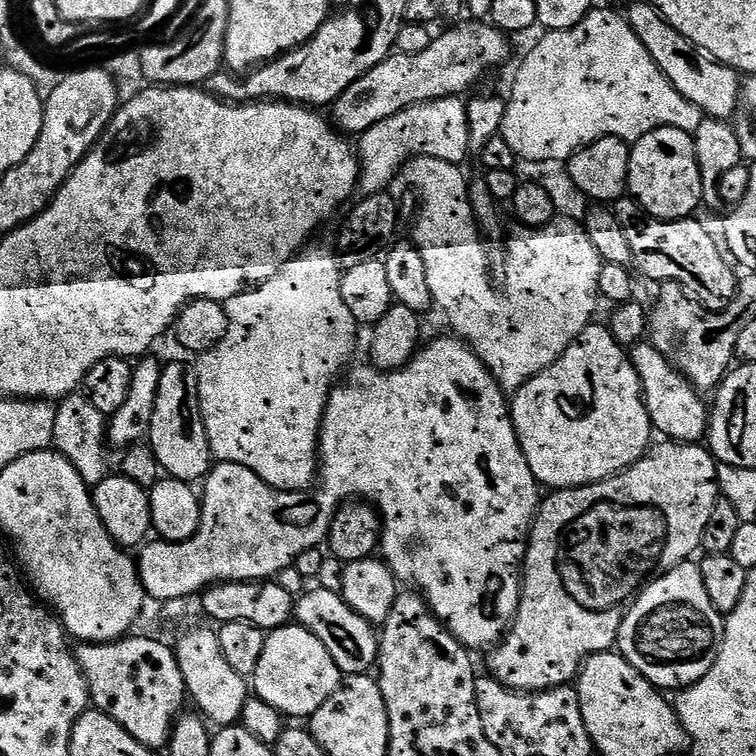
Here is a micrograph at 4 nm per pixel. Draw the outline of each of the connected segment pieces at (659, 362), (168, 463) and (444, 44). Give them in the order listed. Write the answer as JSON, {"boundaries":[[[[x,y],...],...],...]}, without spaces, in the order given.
{"boundaries":[[[[641,342],[631,349],[630,359],[636,367],[640,385],[644,391],[644,404],[652,419],[652,427],[661,437],[672,442],[694,444],[705,439],[710,423],[710,408],[699,391],[685,380],[684,375],[673,368],[672,363],[651,343]]],[[[164,364],[162,382],[158,382],[158,402],[154,402],[154,422],[148,432],[148,440],[161,469],[171,479],[200,482],[214,466],[214,457],[206,438],[206,426],[202,422],[198,376],[189,365],[188,368],[184,364]]],[[[482,20],[469,21],[446,29],[441,36],[439,33],[432,39],[430,46],[426,46],[426,50],[422,50],[422,54],[396,52],[387,56],[382,62],[378,62],[378,66],[374,66],[366,74],[362,74],[362,78],[358,78],[358,82],[354,82],[354,86],[346,89],[332,103],[330,106],[331,123],[341,133],[349,134],[348,132],[353,132],[353,134],[359,134],[370,130],[370,126],[374,126],[410,106],[418,106],[435,100],[445,100],[451,96],[463,97],[464,91],[470,89],[486,72],[502,65],[510,56],[509,37],[505,33],[498,31],[491,23]]]]}

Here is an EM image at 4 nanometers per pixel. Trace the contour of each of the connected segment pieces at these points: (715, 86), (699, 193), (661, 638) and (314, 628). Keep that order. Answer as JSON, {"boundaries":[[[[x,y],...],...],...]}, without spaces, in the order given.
{"boundaries":[[[[650,2],[630,5],[626,19],[634,34],[638,34],[642,46],[646,46],[650,58],[654,58],[662,74],[666,74],[672,92],[682,94],[690,102],[694,102],[694,106],[698,106],[705,117],[714,120],[735,117],[742,85],[736,69],[727,68],[695,48],[686,37],[678,34],[678,30],[674,30],[674,26],[670,26],[670,22],[664,20]]],[[[659,128],[635,141],[630,148],[627,195],[635,200],[655,220],[686,220],[697,215],[696,207],[706,196],[704,180],[700,176],[700,163],[696,157],[696,142],[693,133]]],[[[685,562],[644,585],[620,627],[618,652],[657,688],[683,690],[697,684],[714,666],[724,640],[724,622],[702,586],[699,563]]],[[[313,587],[313,592],[305,591],[295,601],[294,620],[301,628],[310,630],[326,650],[330,650],[330,658],[338,666],[344,676],[362,676],[371,673],[380,659],[380,638],[377,629],[362,614],[358,614],[339,592],[331,592],[325,588]]]]}

